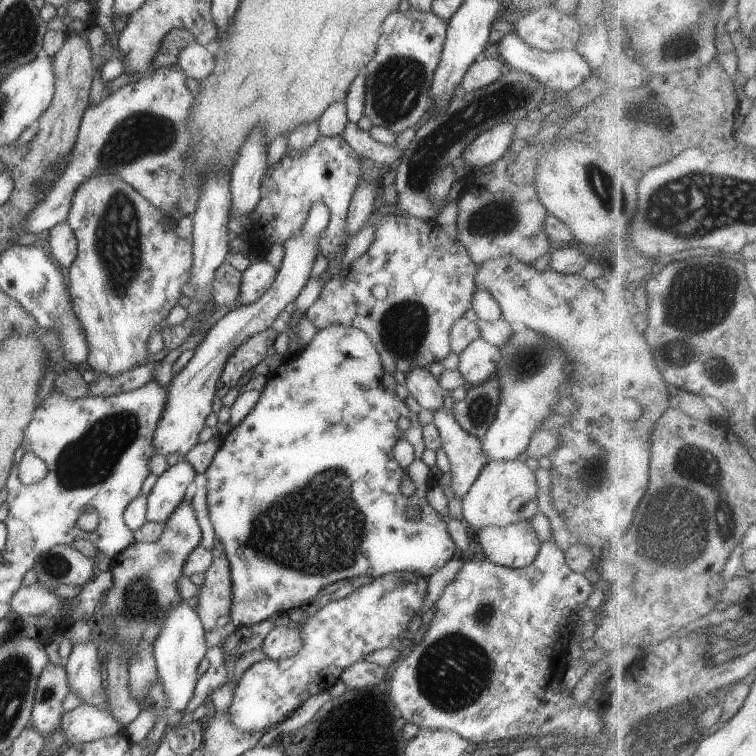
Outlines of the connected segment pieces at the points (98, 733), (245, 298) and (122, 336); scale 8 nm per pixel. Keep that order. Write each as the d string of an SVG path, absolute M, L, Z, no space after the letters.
M84 704L61 716L61 728L65 740L72 745L126 733L110 713Z
M265 260L250 264L241 272L240 292L237 306L244 307L255 303L274 282L277 269Z
M96 175L85 180L77 189L69 208L66 220L67 225L73 230L76 237L78 248L76 258L67 268L69 297L73 303L74 314L83 328L89 353L87 356L86 367L94 369L97 375L116 376L133 369L136 365L140 365L142 360L147 358L149 352L146 345L150 335L160 329L160 322L177 304L178 299L183 295L182 288L190 283L193 271L193 244L191 238L180 238L174 231L174 222L170 221L157 208L150 208L150 202L146 198L142 198L140 193L127 182L120 180L114 175Z

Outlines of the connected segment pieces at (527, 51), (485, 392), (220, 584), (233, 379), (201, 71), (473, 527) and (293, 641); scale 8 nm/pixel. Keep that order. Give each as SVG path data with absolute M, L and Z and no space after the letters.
M516 30L503 35L497 43L496 48L498 48L496 50L498 57L506 64L510 65L513 69L523 70L531 74L532 77L545 84L547 90L552 90L553 92L571 91L579 84L582 84L585 78L593 76L588 61L575 48L547 53L530 46Z
M494 376L468 386L466 396L452 410L458 424L482 440L495 419L500 393L499 382Z
M223 554L205 570L205 579L198 587L195 613L204 628L207 648L219 644L223 633L217 624L219 617L228 615L233 601L229 562Z
M270 328L251 336L233 352L223 368L221 379L229 389L238 386L238 380L267 356L270 346L275 346L277 332Z
M190 44L179 54L178 66L188 78L206 78L216 68L212 46Z
M514 459L511 461L488 461L482 472L461 498L463 523L473 533L486 527L507 527L509 524L532 519L539 512L538 484L535 472L526 463Z
M276 627L270 631L260 649L269 659L280 661L294 656L302 645L298 629Z

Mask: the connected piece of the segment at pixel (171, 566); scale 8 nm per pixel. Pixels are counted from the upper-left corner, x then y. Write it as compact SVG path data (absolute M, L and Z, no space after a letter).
M190 494L190 498L182 500L168 516L163 524L163 533L154 542L139 543L135 540L128 548L112 557L109 571L113 574L113 585L104 596L102 615L113 618L118 640L121 640L123 646L132 648L128 664L137 650L140 638L153 644L168 607L182 601L176 582L183 576L182 569L188 555L200 545L201 536Z

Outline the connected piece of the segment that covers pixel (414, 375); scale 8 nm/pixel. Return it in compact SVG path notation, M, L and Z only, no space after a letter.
M425 366L412 367L405 374L405 385L410 396L418 401L422 410L430 410L433 414L443 405L448 394Z

